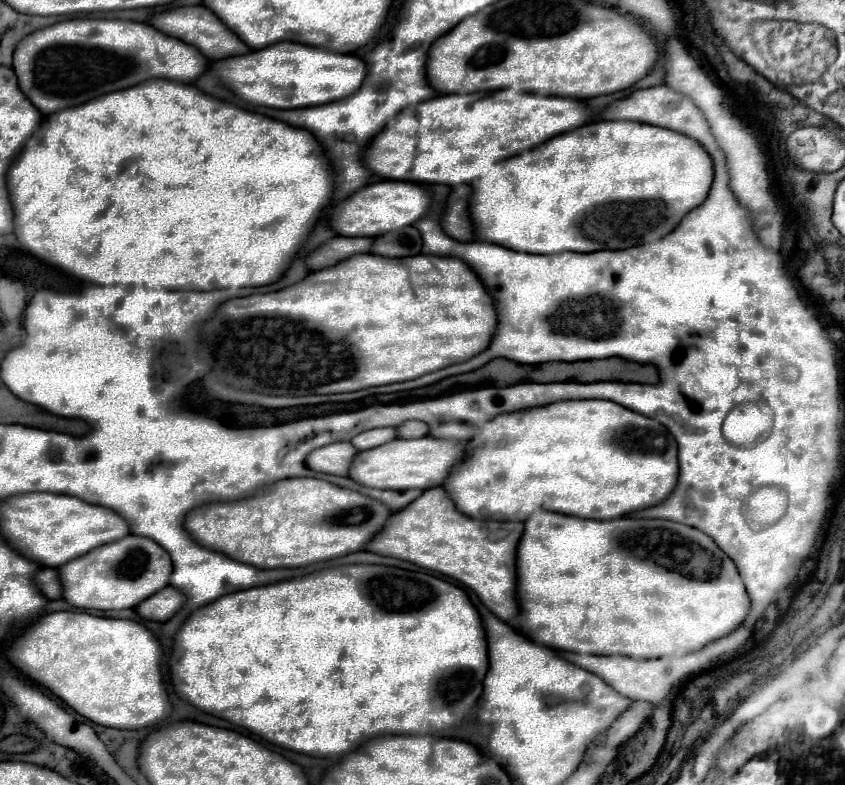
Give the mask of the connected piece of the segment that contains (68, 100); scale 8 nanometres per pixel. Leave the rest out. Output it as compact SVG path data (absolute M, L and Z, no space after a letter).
M68 19L26 35L16 45L12 69L16 71L24 95L36 105L36 109L40 109L42 115L48 115L72 105L82 105L92 97L100 97L116 89L126 89L128 85L138 85L150 77L166 77L182 83L192 83L204 73L204 65L208 65L208 61L200 51L152 29L148 23L122 19Z

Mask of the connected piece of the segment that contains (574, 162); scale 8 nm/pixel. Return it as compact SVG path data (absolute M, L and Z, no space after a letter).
M592 121L588 125L582 125L580 129L562 133L560 137L552 137L544 145L528 149L526 153L514 155L510 159L504 159L498 163L468 163L468 175L472 175L476 180L472 181L472 195L470 195L470 205L468 205L476 241L496 243L496 245L504 245L506 249L524 251L524 253L542 253L542 255L562 253L562 251L592 253L592 251L600 251L600 249L628 249L634 245L654 241L656 237L668 235L676 227L676 223L682 221L684 213L688 213L692 207L700 205L700 201L704 201L704 197L708 195L706 193L708 185L712 185L712 159L708 157L708 153L704 153L704 149L700 149L700 143L696 143L690 137L684 137L676 131L668 131L664 127L632 123L632 121Z

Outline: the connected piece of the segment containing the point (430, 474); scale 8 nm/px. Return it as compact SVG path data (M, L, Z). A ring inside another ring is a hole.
M432 437L422 439L394 439L388 441L376 449L360 451L350 467L350 479L364 487L376 487L376 489L432 489L438 487L440 481L448 475L448 469L460 461L464 455L464 443L456 441L436 441Z

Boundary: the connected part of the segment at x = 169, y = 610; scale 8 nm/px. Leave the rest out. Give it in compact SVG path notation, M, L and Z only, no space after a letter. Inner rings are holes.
M168 585L136 605L136 613L148 621L168 621L182 607L182 603L184 595Z

